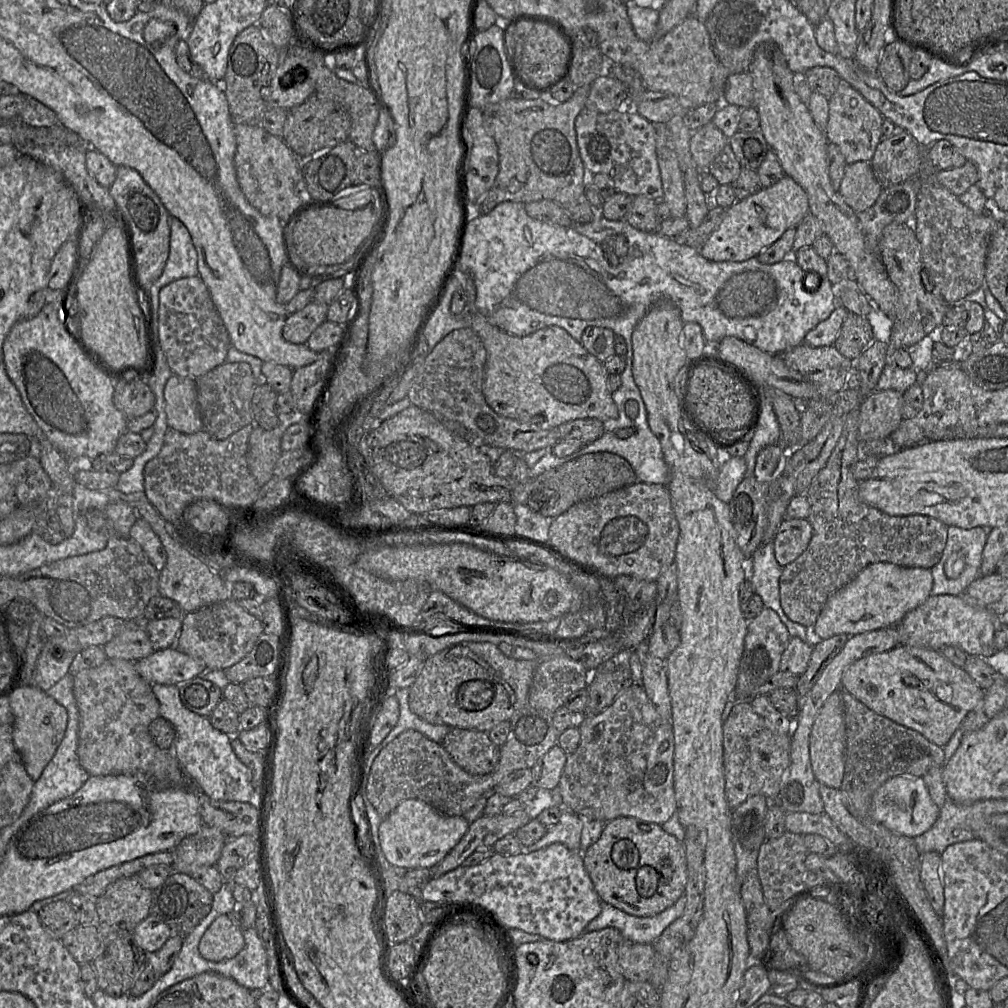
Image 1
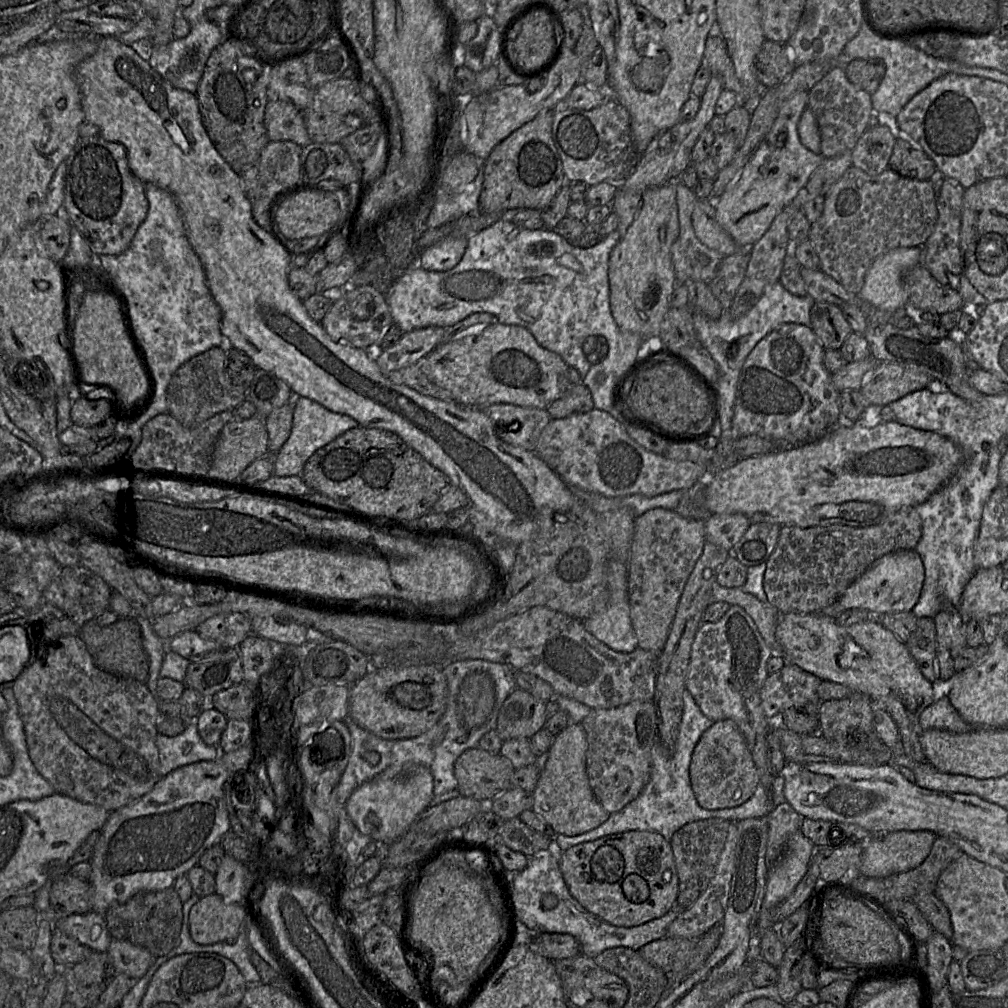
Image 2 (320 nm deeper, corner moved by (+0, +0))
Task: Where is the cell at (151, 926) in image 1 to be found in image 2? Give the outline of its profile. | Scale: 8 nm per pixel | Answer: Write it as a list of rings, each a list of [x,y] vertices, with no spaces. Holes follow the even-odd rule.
[[[95,912],[55,918],[54,928],[92,951],[107,952],[112,941],[105,915]]]

